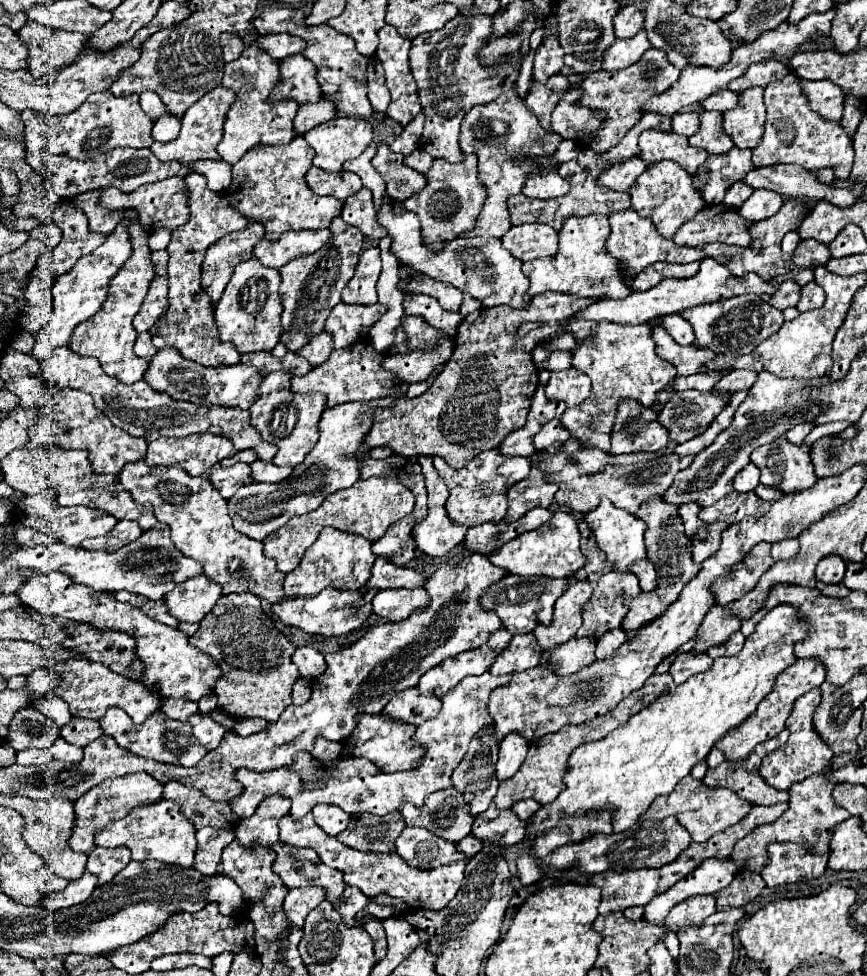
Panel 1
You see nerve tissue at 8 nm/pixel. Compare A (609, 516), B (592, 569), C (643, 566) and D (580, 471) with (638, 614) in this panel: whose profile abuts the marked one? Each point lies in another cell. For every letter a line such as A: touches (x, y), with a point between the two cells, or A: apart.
A: touches (643, 534)
B: apart
C: touches (655, 575)
D: touches (646, 500)

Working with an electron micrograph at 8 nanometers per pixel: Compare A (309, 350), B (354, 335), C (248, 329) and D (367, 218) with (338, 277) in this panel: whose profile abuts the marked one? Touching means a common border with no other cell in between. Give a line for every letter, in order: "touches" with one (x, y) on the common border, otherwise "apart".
A: touches (309, 340)
B: touches (330, 313)
C: touches (281, 304)
D: touches (352, 226)

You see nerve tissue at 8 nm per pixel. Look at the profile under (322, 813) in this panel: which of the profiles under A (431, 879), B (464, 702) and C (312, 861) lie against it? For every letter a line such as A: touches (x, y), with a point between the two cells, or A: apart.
A: touches (321, 826)
B: touches (331, 804)
C: apart

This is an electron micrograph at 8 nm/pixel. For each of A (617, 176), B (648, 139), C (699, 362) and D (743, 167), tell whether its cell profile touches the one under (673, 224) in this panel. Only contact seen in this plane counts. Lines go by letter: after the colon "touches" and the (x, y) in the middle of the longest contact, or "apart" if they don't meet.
A: touches (636, 178)
B: touches (674, 162)
C: apart
D: touches (699, 190)

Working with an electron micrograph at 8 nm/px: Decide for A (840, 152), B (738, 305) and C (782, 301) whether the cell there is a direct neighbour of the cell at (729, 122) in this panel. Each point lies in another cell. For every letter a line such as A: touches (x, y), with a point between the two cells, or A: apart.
A: touches (765, 118)
B: apart
C: apart

